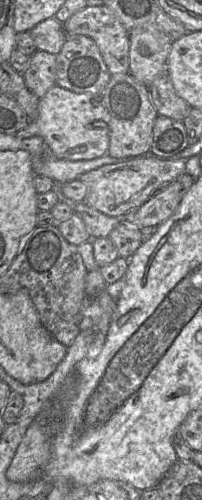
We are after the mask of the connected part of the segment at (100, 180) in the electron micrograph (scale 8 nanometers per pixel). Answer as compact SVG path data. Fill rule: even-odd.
M151 153L101 166L78 178L87 187L86 197L82 202L105 215L121 219L125 215L135 212L154 193L184 173L185 166L186 159L159 158Z

